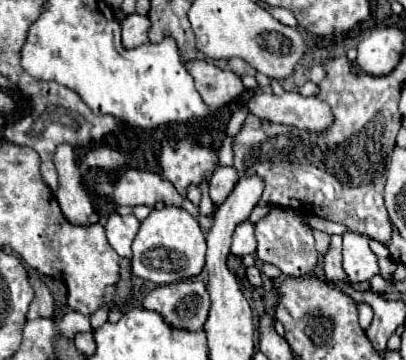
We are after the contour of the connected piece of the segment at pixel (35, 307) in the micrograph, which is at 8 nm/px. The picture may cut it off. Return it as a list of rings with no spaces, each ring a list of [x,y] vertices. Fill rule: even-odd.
[[[31,278],[31,284],[35,288],[35,300],[29,308],[29,314],[27,314],[27,320],[35,320],[35,318],[51,318],[53,316],[53,310],[55,310],[55,302],[53,302],[53,296],[51,292],[47,290],[47,286],[39,280],[39,278]]]

